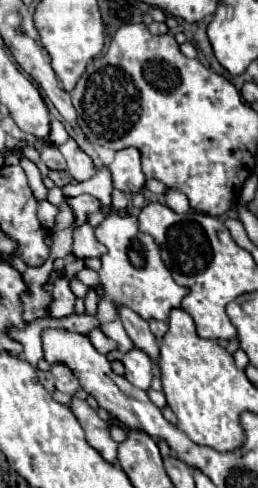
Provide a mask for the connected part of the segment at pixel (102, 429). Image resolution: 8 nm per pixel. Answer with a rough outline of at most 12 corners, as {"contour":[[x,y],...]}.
{"contour":[[70,400],[70,410],[86,440],[104,460],[116,462],[118,444],[108,424],[86,400]]}

